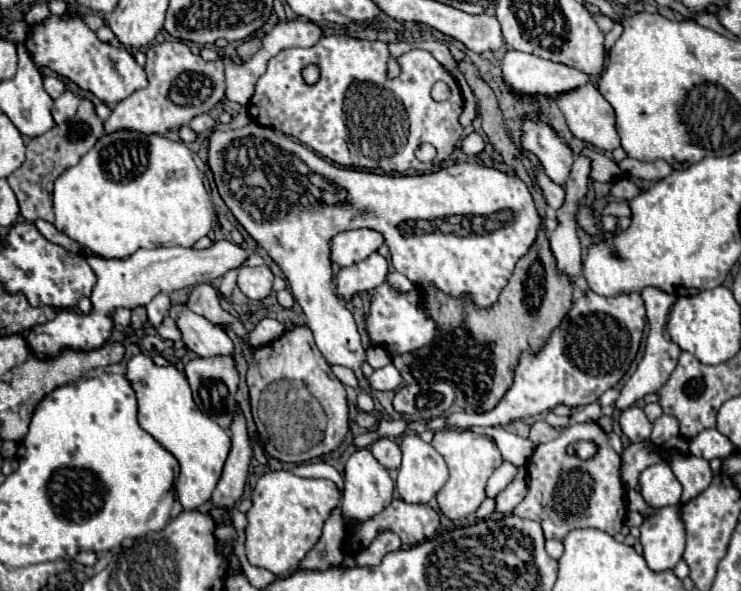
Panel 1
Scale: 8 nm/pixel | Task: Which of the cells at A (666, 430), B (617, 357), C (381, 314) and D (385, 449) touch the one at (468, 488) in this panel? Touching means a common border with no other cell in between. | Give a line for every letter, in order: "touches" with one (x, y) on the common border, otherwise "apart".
A: apart
B: touches (460, 428)
C: apart
D: apart

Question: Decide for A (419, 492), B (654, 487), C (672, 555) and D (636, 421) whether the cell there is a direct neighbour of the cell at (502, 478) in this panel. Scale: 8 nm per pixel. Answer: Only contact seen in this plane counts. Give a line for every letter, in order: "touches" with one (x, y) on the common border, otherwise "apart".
A: apart
B: apart
C: apart
D: apart

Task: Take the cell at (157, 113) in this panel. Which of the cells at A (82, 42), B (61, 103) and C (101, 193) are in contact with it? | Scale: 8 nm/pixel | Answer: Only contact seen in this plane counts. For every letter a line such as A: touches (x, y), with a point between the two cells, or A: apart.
A: touches (137, 89)
B: apart
C: touches (134, 131)

